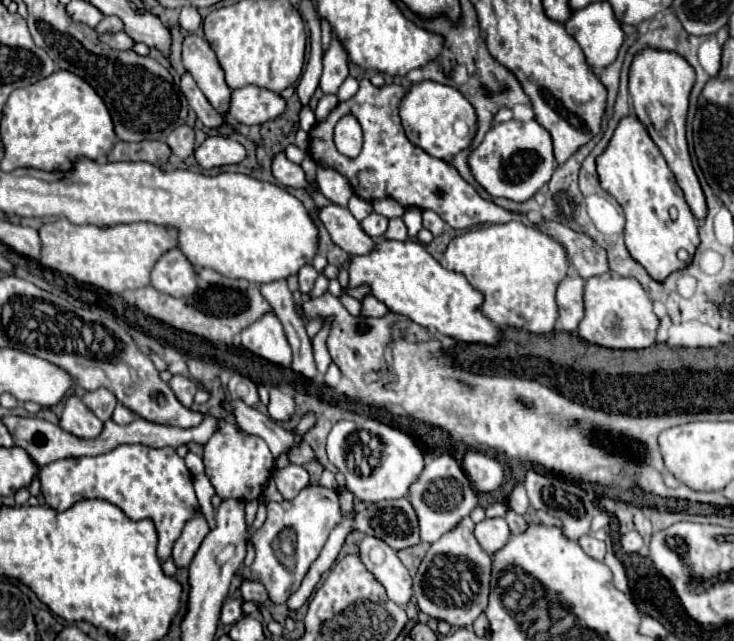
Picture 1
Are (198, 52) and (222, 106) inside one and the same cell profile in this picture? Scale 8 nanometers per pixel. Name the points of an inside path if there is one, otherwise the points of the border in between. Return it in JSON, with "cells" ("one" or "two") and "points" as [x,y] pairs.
{"cells":"one","points":[[215,92]]}

